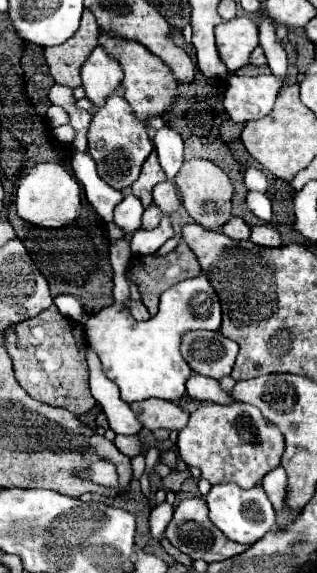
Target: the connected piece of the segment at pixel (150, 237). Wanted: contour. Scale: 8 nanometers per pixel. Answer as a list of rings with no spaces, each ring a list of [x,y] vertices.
[[[162,217],[160,225],[156,229],[150,229],[150,231],[140,229],[132,235],[132,239],[130,239],[132,253],[136,253],[136,255],[154,255],[172,235],[174,235],[174,231],[172,231],[170,219]]]

